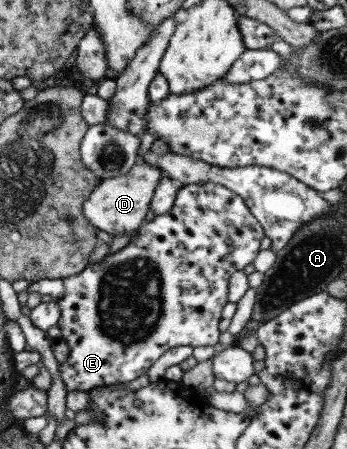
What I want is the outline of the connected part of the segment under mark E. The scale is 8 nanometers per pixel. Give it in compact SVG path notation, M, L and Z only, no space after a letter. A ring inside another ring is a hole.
M215 183L187 184L181 186L175 201L171 205L170 212L161 216L154 216L152 220L144 221L139 227L136 235L127 242L127 245L119 249L117 253L105 254L104 257L94 264L88 263L78 274L61 279L40 279L31 282L24 291L27 293L35 291L39 294L47 294L53 300L53 303L59 307L59 320L56 326L60 329L60 338L62 338L69 350L67 360L63 364L58 364L59 377L66 391L84 391L89 392L101 386L109 386L117 383L127 383L137 379L139 375L145 374L145 371L159 359L159 356L167 349L178 345L189 345L192 348L204 345L213 345L218 342L217 337L220 333L218 323L220 313L223 307L228 303L227 282L229 276L234 271L239 271L260 251L260 241L264 237L262 227L259 222L251 216L247 205L243 204L243 199L235 195L233 191L221 187Z

